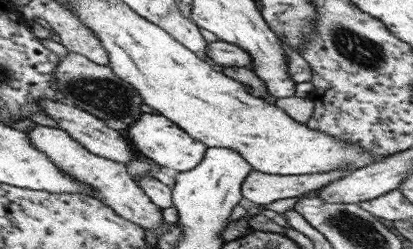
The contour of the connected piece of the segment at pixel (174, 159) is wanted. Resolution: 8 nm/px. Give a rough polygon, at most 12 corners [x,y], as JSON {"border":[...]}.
{"border":[[161,114],[124,131],[152,165],[177,172],[203,162],[207,144]]}

